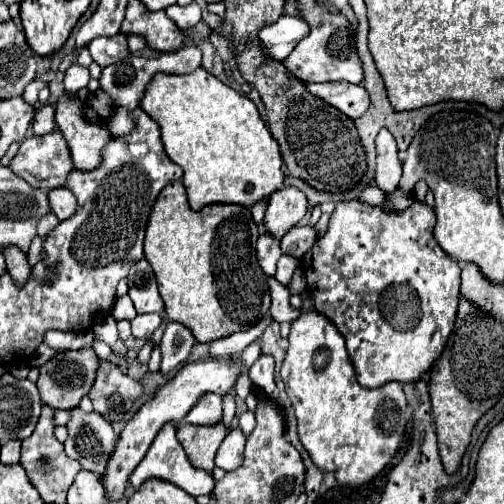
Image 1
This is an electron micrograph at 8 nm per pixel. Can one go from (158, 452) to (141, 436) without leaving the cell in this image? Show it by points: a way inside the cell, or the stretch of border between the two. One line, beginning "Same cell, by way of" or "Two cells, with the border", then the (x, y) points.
Two cells, with the border (129, 489), (128, 482), (131, 473), (143, 460), (157, 433), (163, 428), (165, 423), (177, 425)

